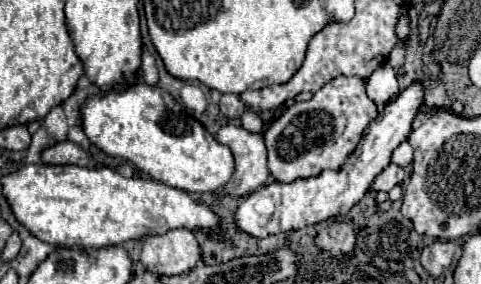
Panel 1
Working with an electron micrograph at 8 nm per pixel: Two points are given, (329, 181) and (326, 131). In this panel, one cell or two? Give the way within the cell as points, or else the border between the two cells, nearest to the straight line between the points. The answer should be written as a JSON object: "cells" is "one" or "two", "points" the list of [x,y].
{"cells":"two","points":[[290,183],[294,182],[294,180],[322,175],[322,172],[325,171],[341,170],[350,154],[353,154],[354,150],[358,147],[366,128]]}

